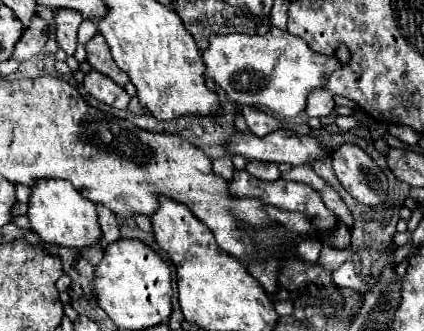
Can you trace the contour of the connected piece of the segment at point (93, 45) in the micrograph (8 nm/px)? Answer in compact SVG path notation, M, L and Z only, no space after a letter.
M97 33L86 45L85 50L87 54L87 61L94 70L110 76L116 84L126 86L128 84L128 74L120 72L120 68L116 66L116 62L112 60L110 48L104 40L102 34Z

